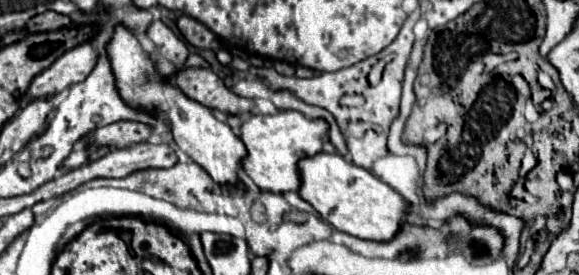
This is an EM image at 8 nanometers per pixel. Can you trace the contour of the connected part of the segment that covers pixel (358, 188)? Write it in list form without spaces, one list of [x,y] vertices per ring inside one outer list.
[[[323,151],[313,157],[301,159],[297,169],[301,177],[301,199],[311,203],[315,211],[335,229],[355,235],[359,239],[373,241],[389,241],[395,237],[397,227],[405,217],[407,203],[399,193],[389,189],[389,185],[379,181],[371,171],[345,161],[337,153]]]

